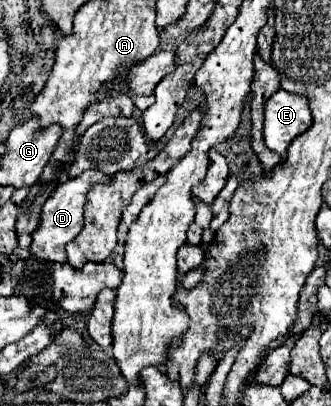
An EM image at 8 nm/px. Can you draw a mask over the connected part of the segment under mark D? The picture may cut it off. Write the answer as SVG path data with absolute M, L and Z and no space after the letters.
M86 170L82 176L78 178L70 178L68 182L60 184L50 198L46 200L46 204L42 206L42 220L40 226L34 230L32 234L32 256L36 260L46 260L46 262L66 262L65 247L69 242L73 241L82 231L84 225L84 206L86 206L86 194L88 188L92 188L92 184L98 182L112 182L110 176L104 176L102 172L96 170Z

